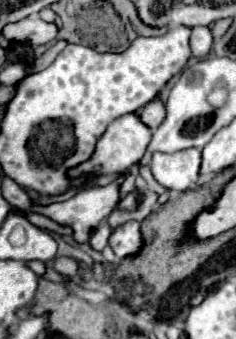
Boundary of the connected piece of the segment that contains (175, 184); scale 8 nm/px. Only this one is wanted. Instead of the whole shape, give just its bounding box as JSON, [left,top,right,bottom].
[150,148,200,192]

